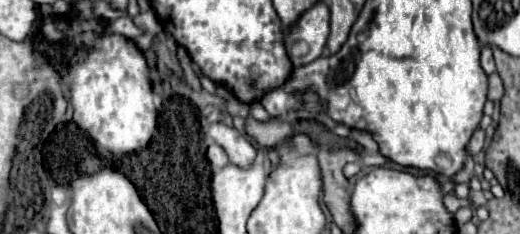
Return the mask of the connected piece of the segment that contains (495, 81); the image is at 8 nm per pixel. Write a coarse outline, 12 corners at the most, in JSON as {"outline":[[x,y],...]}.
{"outline":[[497,73],[489,75],[489,101],[503,97],[503,83]]}

